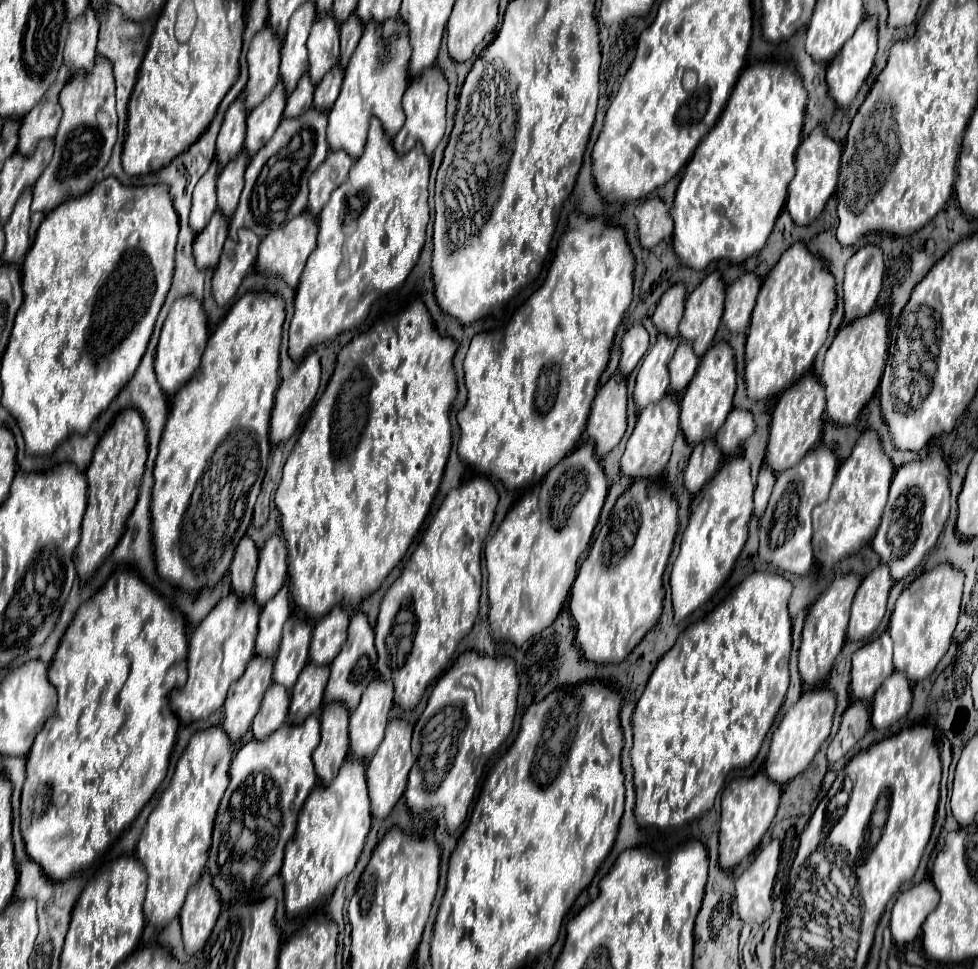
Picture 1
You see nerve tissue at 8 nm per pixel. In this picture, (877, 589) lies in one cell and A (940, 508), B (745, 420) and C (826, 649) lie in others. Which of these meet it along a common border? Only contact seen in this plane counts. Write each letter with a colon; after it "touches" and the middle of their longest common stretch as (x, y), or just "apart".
A: touches (889, 570)
B: apart
C: touches (850, 609)

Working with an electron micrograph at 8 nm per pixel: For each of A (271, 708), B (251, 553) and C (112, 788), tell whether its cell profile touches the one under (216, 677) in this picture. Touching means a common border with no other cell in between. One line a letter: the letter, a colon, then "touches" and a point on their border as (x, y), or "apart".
A: apart
B: touches (238, 596)
C: touches (183, 683)

